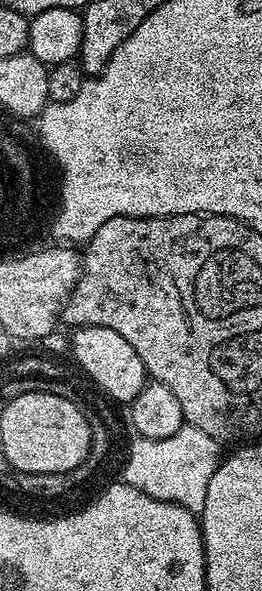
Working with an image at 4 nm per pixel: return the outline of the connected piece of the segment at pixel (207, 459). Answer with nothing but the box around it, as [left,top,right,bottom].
[122,424,220,512]

